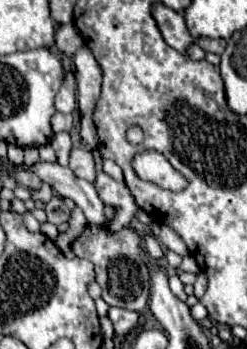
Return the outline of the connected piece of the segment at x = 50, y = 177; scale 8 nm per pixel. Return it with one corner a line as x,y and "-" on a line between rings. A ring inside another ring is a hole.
35,163
35,165
21,165
23,169
31,169
39,175
41,181
49,183
59,197
69,197
85,215
89,225
107,225
107,217
103,213
103,201
99,199
95,187
89,181
83,181
73,175
69,167
61,167
59,163

